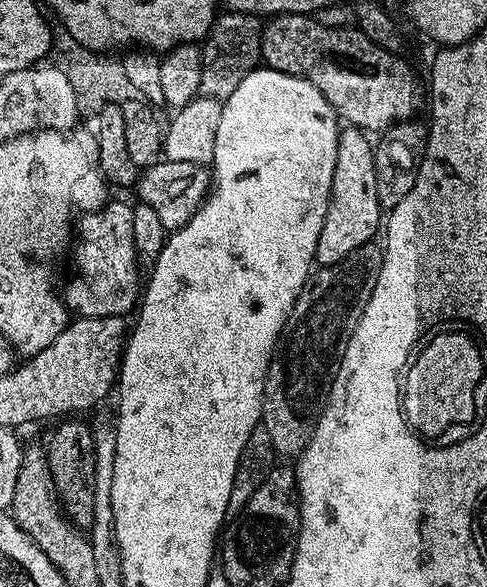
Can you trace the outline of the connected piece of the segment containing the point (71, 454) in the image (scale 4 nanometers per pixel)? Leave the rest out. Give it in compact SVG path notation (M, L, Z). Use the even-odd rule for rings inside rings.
M68 418L52 432L46 443L50 474L54 478L56 494L60 498L60 506L65 516L81 530L92 527L94 514L93 480L95 478L95 438L93 429L83 424L83 419ZM68 420L68 421L67 421Z

